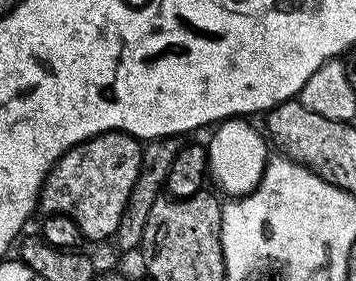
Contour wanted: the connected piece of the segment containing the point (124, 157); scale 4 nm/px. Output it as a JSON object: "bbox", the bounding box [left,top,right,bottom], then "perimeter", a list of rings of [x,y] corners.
{"bbox":[40,130,143,239],"perimeter":[[[109,130],[106,134],[98,134],[87,142],[74,146],[50,169],[42,184],[40,206],[46,214],[68,214],[80,228],[83,239],[113,239],[116,228],[120,224],[120,216],[124,212],[124,204],[128,204],[128,192],[132,192],[132,184],[136,184],[136,176],[140,176],[143,143],[130,134],[119,130]]]}

